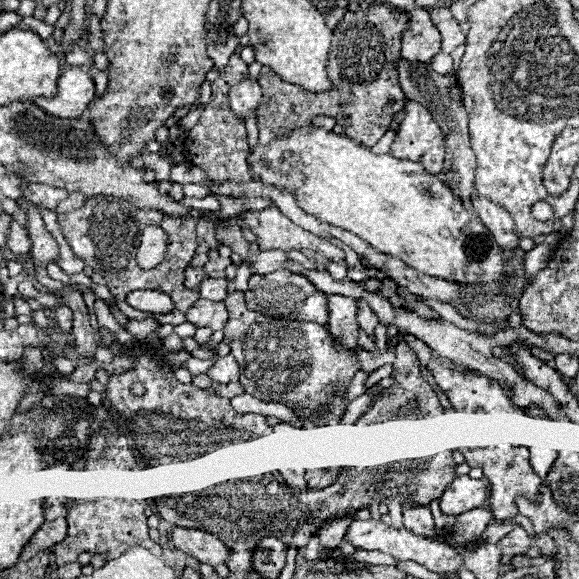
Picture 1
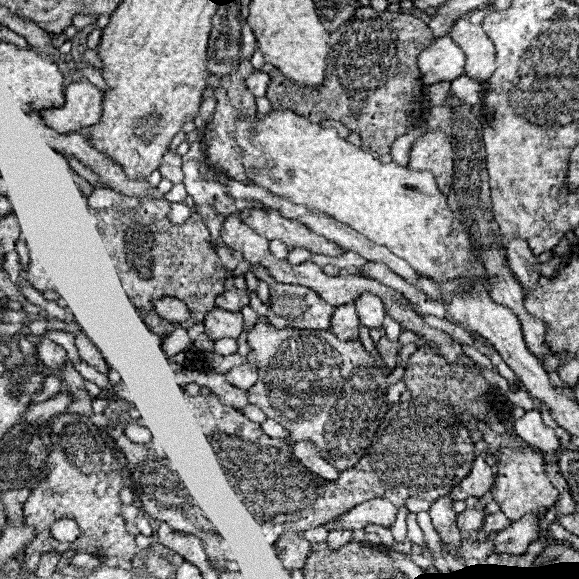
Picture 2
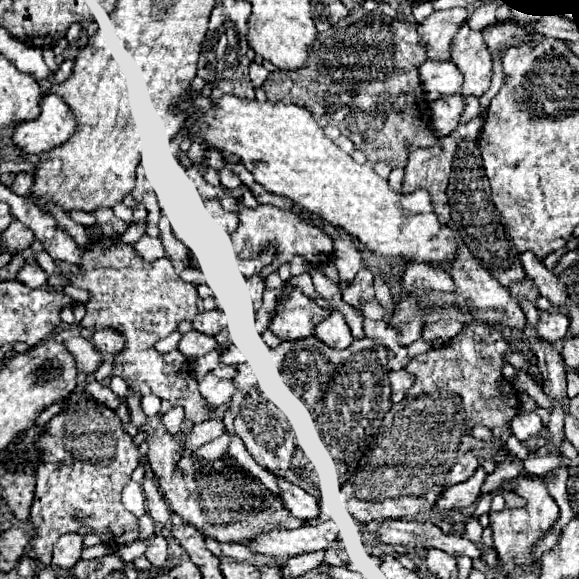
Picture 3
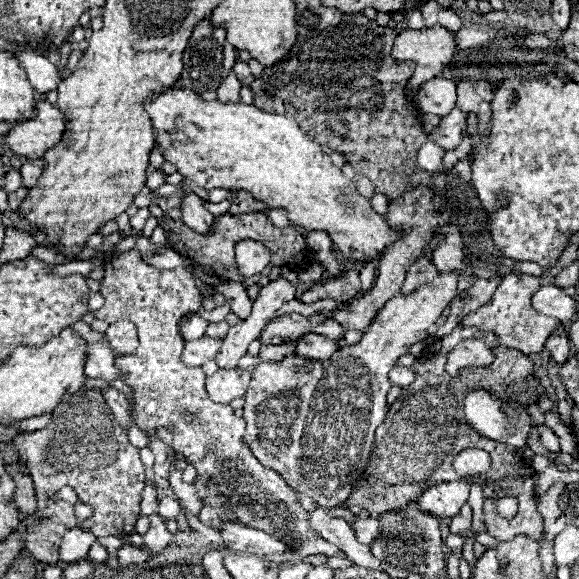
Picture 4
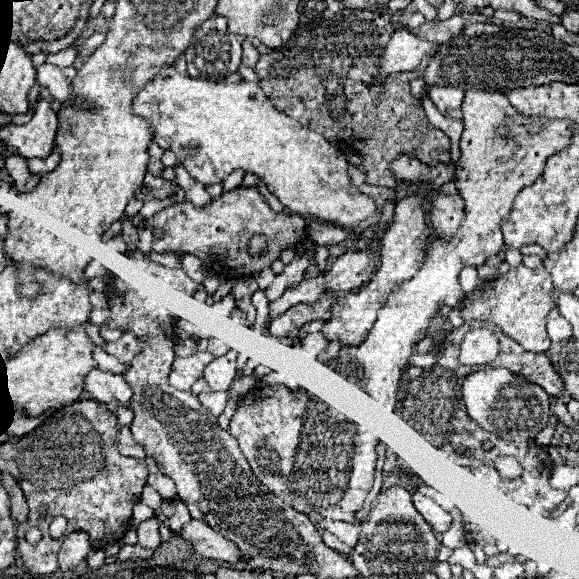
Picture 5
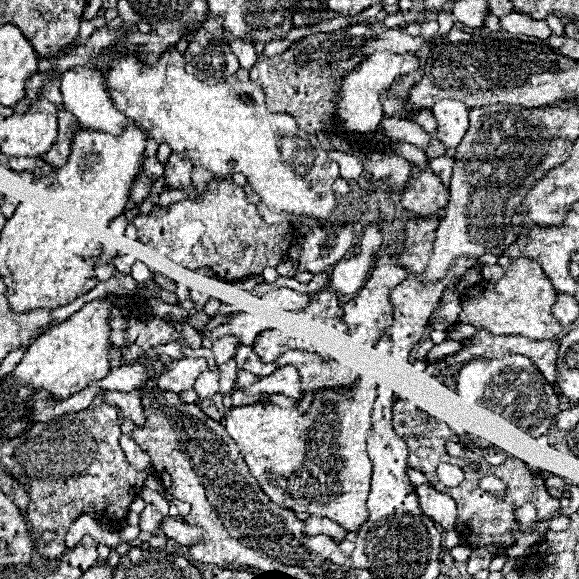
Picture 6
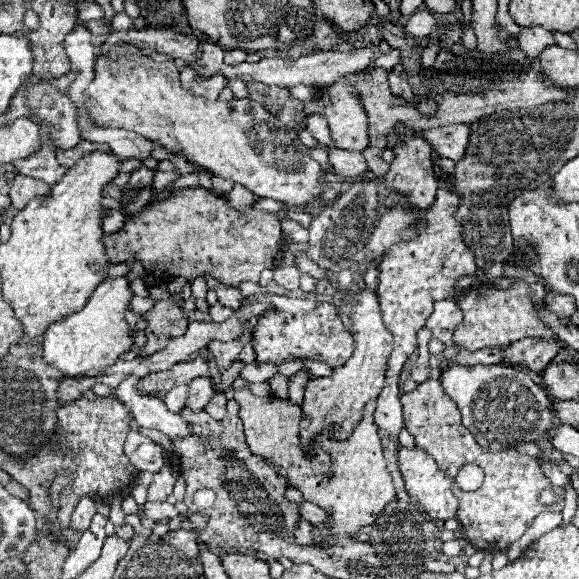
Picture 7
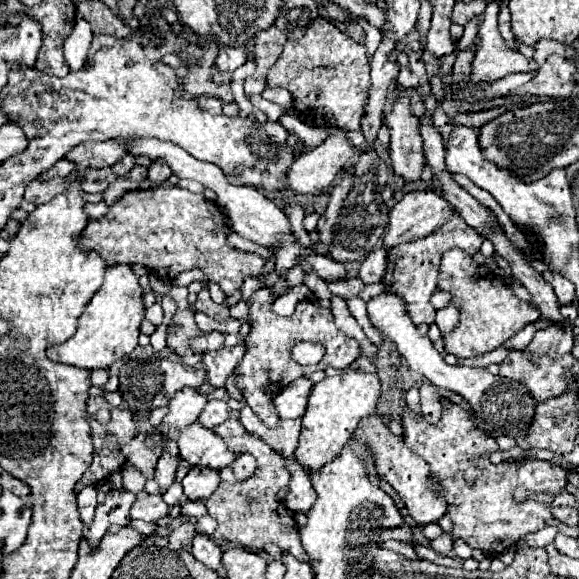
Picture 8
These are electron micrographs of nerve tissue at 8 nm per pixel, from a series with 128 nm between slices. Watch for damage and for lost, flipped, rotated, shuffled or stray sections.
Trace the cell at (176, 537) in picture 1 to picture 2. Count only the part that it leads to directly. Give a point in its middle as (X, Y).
(192, 550)

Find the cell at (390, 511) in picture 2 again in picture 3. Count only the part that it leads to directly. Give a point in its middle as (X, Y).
(310, 538)

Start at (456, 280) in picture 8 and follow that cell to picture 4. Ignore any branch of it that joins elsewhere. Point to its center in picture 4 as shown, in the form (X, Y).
(511, 315)

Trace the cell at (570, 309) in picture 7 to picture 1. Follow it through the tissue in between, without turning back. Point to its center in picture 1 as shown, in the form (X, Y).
(567, 366)

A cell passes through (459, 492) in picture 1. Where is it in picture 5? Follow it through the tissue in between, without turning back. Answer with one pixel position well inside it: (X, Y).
(439, 520)

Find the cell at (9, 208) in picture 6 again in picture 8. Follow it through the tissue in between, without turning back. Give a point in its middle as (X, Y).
(39, 191)

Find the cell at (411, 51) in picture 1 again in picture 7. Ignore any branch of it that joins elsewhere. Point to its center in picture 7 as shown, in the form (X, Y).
(451, 141)

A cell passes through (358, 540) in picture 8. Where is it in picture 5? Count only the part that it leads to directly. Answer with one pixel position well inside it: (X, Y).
(318, 451)

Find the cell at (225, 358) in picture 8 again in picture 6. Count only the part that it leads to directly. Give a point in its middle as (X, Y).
(224, 350)

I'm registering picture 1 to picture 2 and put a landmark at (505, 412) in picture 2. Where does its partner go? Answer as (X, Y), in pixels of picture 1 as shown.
(496, 400)

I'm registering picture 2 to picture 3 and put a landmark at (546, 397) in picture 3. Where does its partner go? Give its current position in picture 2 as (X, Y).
(540, 399)

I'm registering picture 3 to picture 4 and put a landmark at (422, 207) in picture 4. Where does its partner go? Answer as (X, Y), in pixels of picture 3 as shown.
(432, 202)

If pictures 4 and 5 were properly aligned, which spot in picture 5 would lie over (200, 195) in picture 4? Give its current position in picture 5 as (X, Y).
(206, 185)

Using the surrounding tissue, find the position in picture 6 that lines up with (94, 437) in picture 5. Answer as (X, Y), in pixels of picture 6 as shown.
(97, 433)

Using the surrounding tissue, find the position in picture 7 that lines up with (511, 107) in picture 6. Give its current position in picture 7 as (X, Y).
(508, 112)

